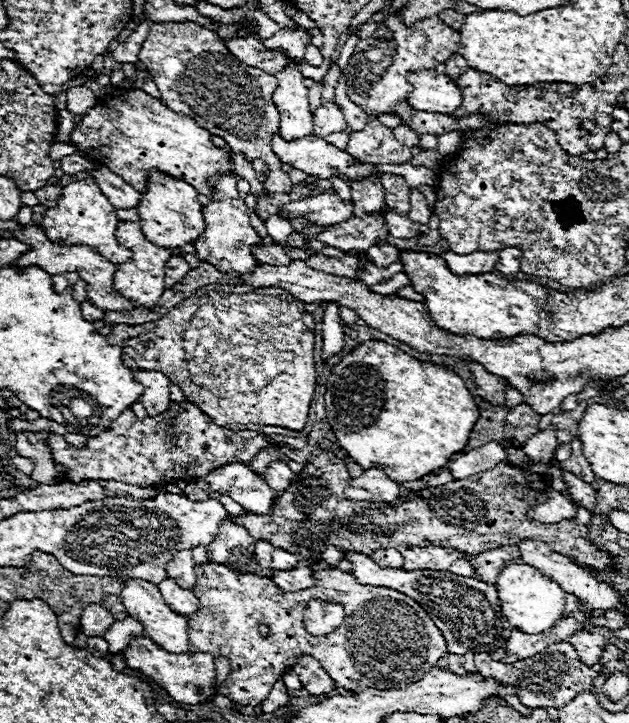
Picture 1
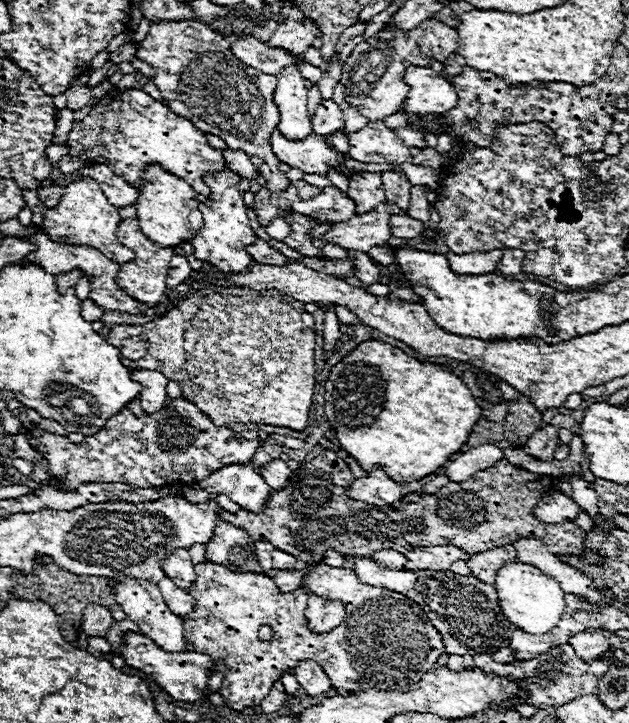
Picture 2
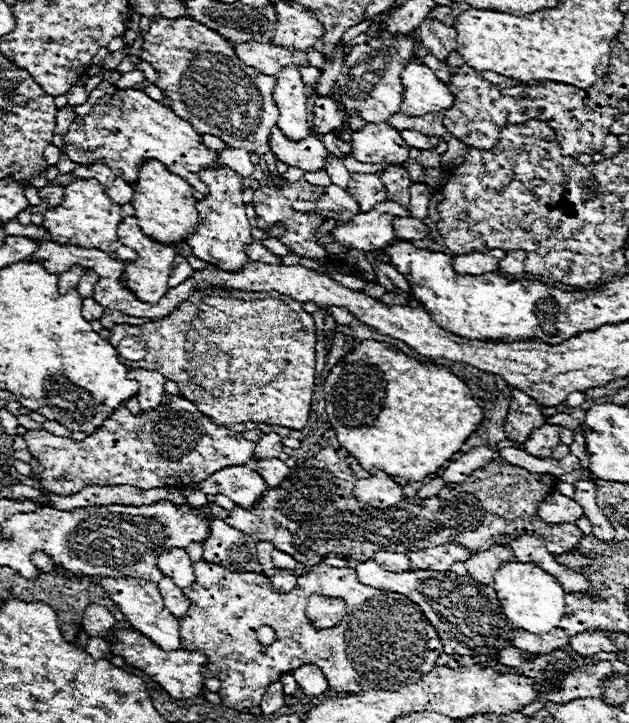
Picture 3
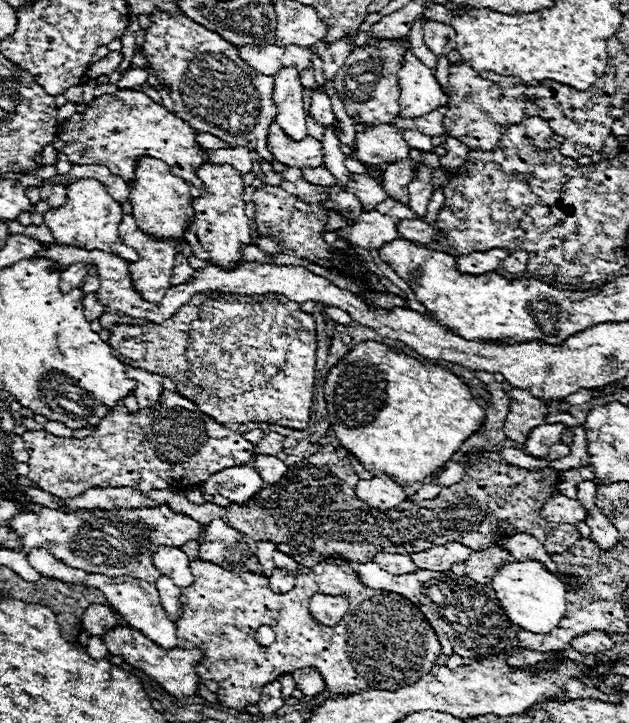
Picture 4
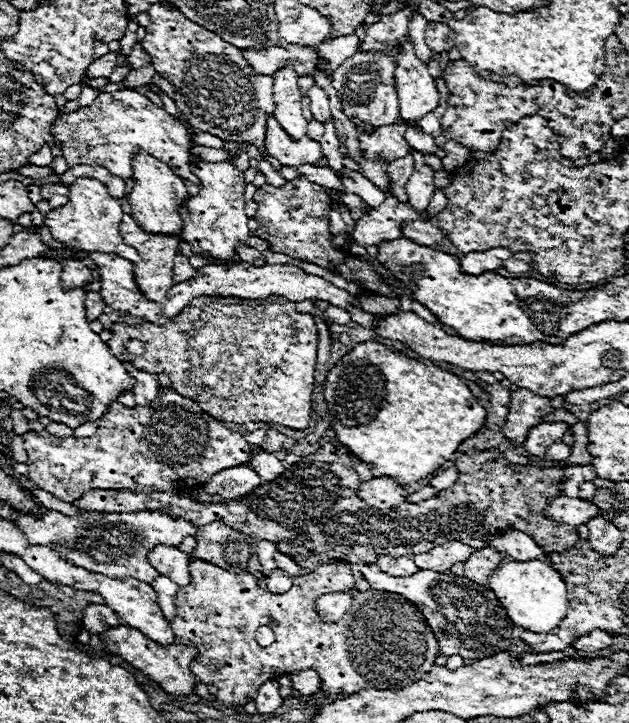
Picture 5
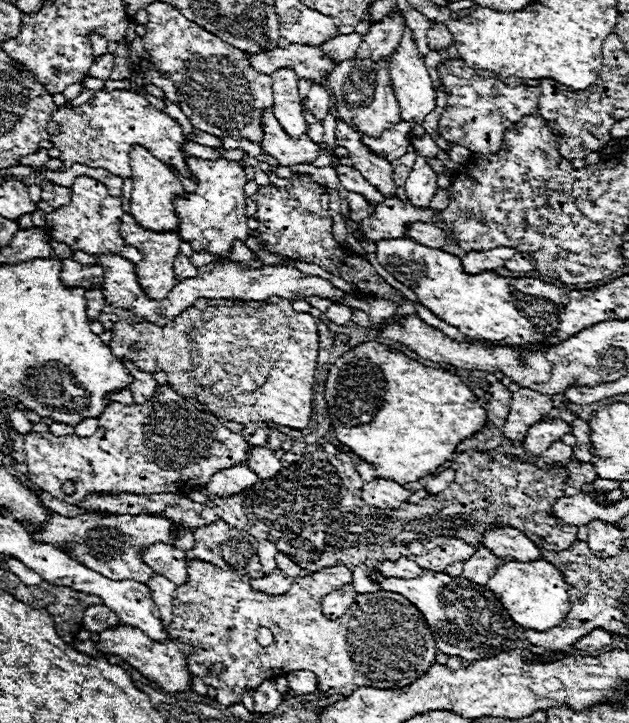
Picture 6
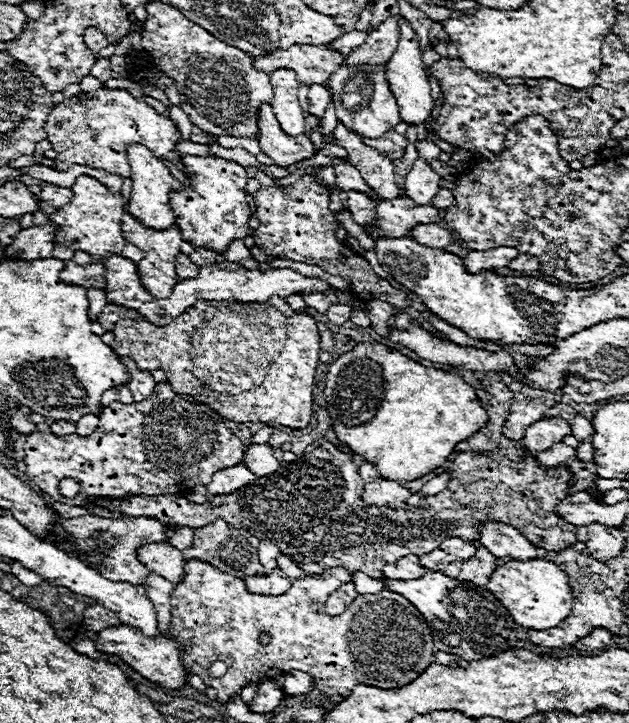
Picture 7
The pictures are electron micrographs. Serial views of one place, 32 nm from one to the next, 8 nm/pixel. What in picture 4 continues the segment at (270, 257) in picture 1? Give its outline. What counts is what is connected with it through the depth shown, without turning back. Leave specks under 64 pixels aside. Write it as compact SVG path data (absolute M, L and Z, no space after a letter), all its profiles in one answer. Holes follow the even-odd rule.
M252 244L242 246L242 260L244 260L244 262L258 262L258 264L270 262L270 258L266 256L266 252L258 250L258 248L256 248L256 246L252 246Z

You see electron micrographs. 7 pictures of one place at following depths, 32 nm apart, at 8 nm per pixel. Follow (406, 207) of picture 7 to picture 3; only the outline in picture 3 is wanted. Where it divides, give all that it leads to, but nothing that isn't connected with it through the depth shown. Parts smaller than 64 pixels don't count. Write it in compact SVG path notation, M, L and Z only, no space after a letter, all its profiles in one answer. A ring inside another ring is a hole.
M386 200L380 202L370 212L362 212L344 226L334 228L330 234L336 242L342 242L344 246L356 248L356 250L380 250L386 244L390 244L396 238L396 232L392 228L394 218L406 218L410 216L408 208L400 206L398 202Z

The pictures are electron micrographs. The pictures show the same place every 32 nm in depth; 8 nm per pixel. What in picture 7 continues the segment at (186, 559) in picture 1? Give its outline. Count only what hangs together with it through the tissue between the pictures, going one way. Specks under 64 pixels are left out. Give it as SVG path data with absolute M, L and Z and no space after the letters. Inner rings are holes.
M154 542L154 544L144 544L138 548L138 560L154 574L160 574L168 578L170 582L182 580L184 572L184 560L182 560L182 550L170 546L168 542Z

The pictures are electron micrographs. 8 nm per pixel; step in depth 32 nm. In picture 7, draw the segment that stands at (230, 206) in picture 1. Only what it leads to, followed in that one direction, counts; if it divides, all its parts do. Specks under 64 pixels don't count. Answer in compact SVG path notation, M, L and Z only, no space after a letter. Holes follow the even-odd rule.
M182 154L180 162L186 168L188 186L170 192L170 206L176 214L176 222L184 230L184 240L194 248L204 246L216 252L224 252L232 240L244 240L248 236L248 220L252 218L244 186L248 182L246 168L234 160L224 160L218 156L188 156Z

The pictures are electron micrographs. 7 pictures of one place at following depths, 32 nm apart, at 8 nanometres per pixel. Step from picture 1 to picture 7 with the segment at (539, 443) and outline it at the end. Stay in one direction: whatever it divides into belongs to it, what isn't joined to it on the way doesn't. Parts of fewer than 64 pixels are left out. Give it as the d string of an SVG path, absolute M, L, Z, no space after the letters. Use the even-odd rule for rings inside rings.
M542 418L528 426L522 442L528 452L542 452L554 446L556 442L562 442L564 436L570 436L570 424L564 418Z

